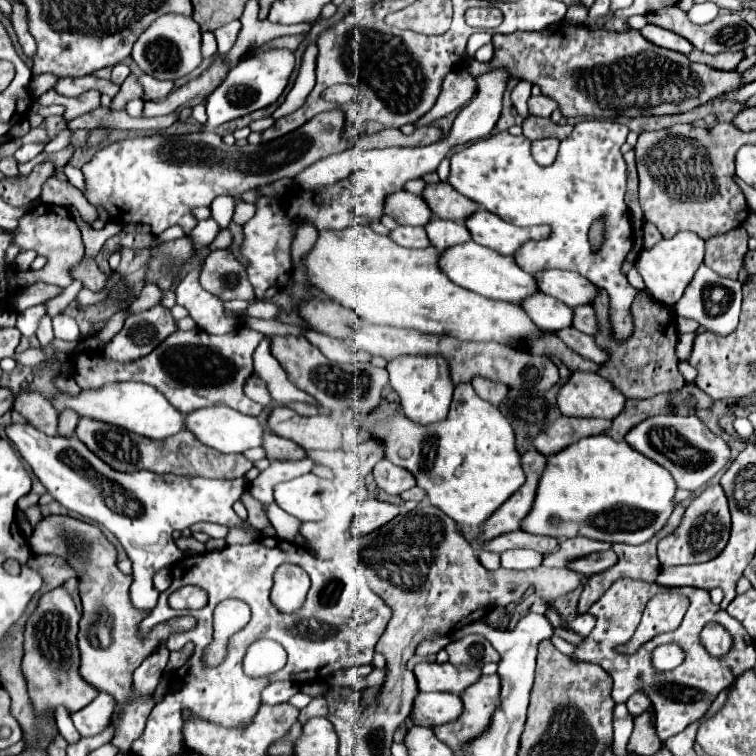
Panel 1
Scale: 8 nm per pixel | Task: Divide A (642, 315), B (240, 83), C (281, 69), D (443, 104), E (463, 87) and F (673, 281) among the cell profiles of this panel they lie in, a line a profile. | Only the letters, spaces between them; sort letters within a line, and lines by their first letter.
A
B C
D E
F

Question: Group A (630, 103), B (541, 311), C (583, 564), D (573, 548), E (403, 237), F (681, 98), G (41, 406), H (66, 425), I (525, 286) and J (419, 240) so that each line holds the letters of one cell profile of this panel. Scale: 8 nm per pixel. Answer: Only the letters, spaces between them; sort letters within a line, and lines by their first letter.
A F
B
C
D
E J
G
H
I

